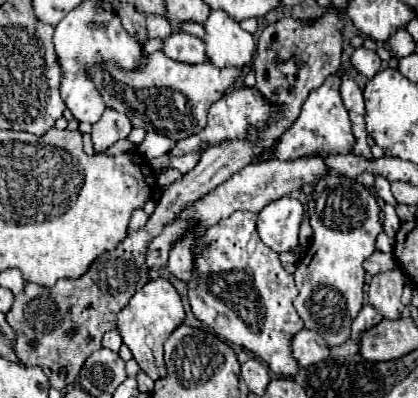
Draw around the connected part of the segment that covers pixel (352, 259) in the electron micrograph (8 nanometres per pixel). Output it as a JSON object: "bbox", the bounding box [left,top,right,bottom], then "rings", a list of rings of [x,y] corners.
{"bbox":[294,176,382,348],"rings":[[[346,176],[318,180],[308,204],[314,238],[302,254],[294,278],[298,296],[294,308],[304,320],[304,328],[318,332],[328,348],[340,346],[350,338],[350,324],[364,306],[364,268],[362,262],[376,250],[376,236],[382,232],[380,208],[374,194]]]}

